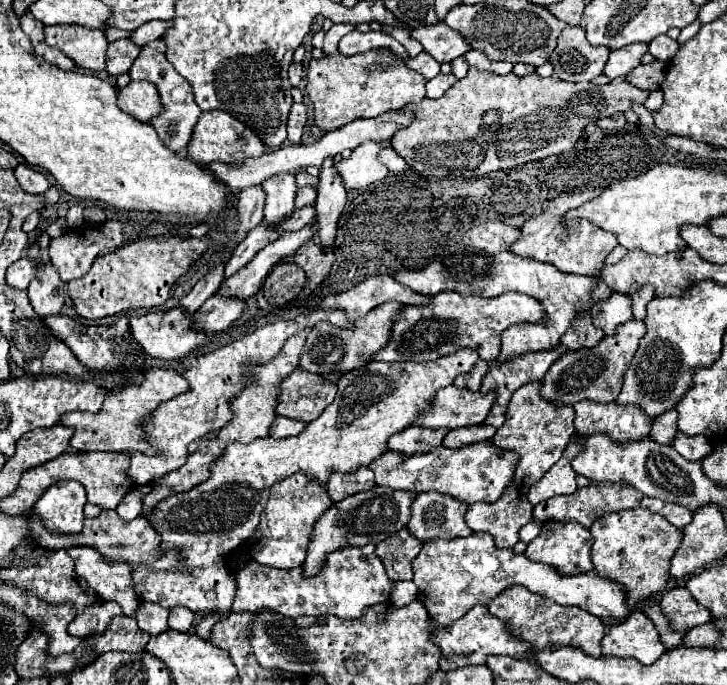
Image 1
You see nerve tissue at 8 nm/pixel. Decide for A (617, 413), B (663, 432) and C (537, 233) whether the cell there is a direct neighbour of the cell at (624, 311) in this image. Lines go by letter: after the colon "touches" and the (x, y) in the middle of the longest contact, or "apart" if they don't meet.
A: apart
B: apart
C: touches (603, 301)

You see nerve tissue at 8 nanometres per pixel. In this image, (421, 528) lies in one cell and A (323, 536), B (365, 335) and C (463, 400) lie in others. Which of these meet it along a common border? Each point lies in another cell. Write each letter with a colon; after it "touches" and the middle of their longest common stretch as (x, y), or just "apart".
A: touches (410, 510)
B: apart
C: apart

